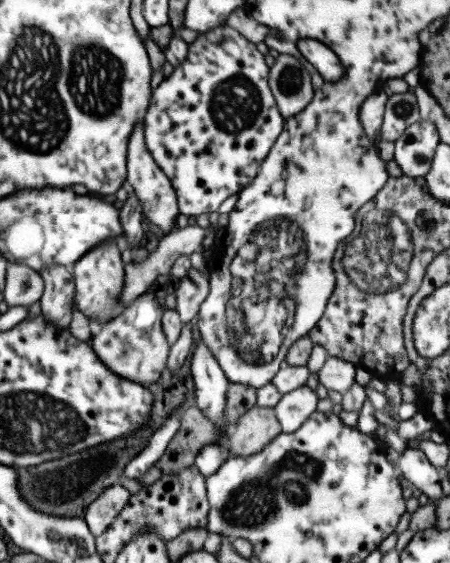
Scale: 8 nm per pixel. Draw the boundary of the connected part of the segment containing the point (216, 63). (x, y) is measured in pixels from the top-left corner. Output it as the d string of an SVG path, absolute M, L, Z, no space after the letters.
M224 24L200 33L188 44L184 61L153 90L145 115L144 140L156 165L170 179L181 214L196 218L216 212L228 197L247 187L257 175L285 122L268 83L269 69L256 43Z

